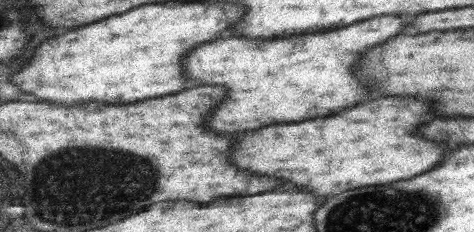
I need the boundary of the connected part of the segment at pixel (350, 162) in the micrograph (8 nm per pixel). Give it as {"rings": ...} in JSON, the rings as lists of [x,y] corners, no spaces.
{"rings":[[[382,97],[382,99],[372,99],[372,101],[366,101],[366,103],[358,103],[358,107],[346,109],[346,111],[342,111],[338,115],[332,115],[332,117],[326,117],[326,119],[312,119],[312,121],[306,121],[306,123],[270,125],[270,127],[262,127],[262,131],[254,131],[254,133],[250,133],[246,137],[240,137],[240,143],[238,143],[238,139],[234,143],[234,163],[238,163],[238,167],[246,167],[248,171],[254,171],[254,173],[260,173],[260,175],[278,175],[280,179],[284,179],[284,183],[292,183],[294,187],[310,187],[310,191],[314,191],[314,195],[318,195],[318,199],[322,199],[322,203],[324,203],[326,195],[336,195],[336,193],[342,193],[342,191],[348,191],[348,189],[364,187],[364,185],[384,185],[384,183],[400,181],[402,177],[410,179],[410,177],[416,177],[416,175],[436,167],[446,157],[448,149],[444,149],[440,143],[424,141],[418,135],[414,135],[416,129],[422,123],[426,123],[430,117],[432,117],[432,103],[416,99],[416,97]]]}

